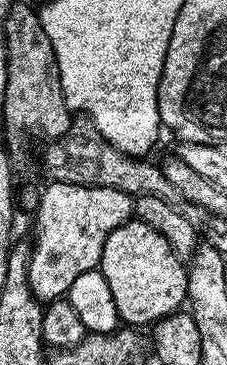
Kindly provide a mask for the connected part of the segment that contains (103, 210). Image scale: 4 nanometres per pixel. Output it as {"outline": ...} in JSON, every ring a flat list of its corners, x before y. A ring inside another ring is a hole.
{"outline":[[49,182,46,185,44,185,41,201,35,213,37,225,33,228,33,236,31,235,33,253,29,263,29,285,35,298,42,302,62,299,68,293,71,282,79,278,79,274,94,271,101,263,107,234,111,234,111,230,115,230,134,215,134,197,128,196,123,190,98,188,91,184]]}

